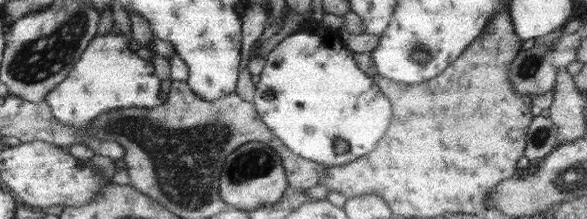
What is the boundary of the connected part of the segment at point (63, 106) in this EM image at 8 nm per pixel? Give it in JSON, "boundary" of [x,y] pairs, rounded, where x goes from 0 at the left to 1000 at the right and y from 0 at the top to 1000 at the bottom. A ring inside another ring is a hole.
{"boundary":[[[193,123],[177,160],[162,160],[150,196],[118,342],[75,452],[106,566],[138,603],[147,598],[157,543],[193,493],[262,493],[279,479],[281,466],[271,447],[278,429],[262,288],[233,256],[220,219],[220,196],[221,183]]]}

